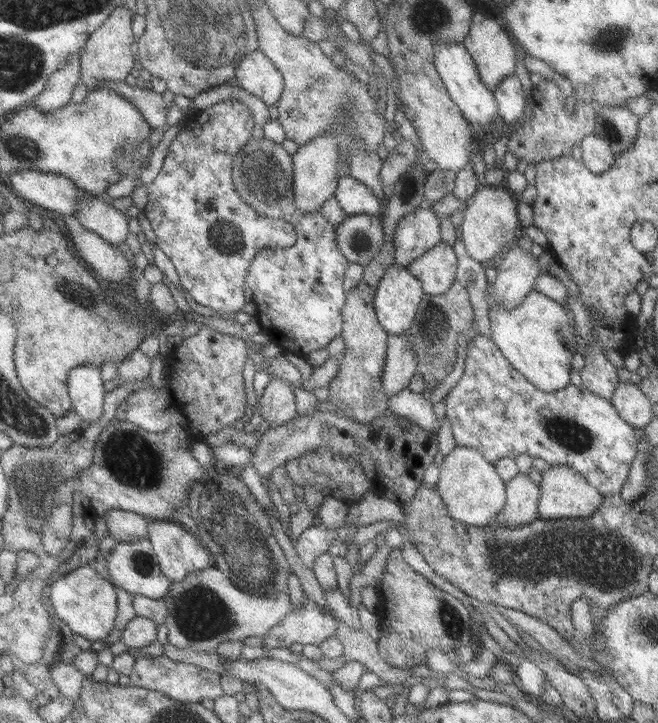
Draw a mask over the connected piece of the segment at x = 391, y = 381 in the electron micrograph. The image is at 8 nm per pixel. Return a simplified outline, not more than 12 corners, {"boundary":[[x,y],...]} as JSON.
{"boundary":[[402,334],[386,337],[382,389],[390,398],[416,372],[416,357]]}

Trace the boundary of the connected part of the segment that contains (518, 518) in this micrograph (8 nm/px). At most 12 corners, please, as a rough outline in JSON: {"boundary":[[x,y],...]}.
{"boundary":[[518,473],[504,486],[495,521],[508,528],[538,518],[539,486]]}

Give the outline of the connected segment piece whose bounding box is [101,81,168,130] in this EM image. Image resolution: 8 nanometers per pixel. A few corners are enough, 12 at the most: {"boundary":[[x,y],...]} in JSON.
{"boundary":[[103,81],[139,108],[153,129],[165,129],[167,110],[161,93],[129,86]]}

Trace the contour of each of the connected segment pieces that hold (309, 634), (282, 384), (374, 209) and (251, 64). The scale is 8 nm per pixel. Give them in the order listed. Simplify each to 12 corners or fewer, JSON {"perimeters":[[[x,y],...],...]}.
{"perimeters":[[[304,599],[300,610],[262,636],[263,648],[319,645],[337,618]],[[272,377],[260,400],[269,428],[297,414],[294,384]],[[340,177],[335,196],[347,215],[376,216],[382,205],[371,188]],[[257,50],[237,65],[238,86],[275,107],[286,81]]]}

